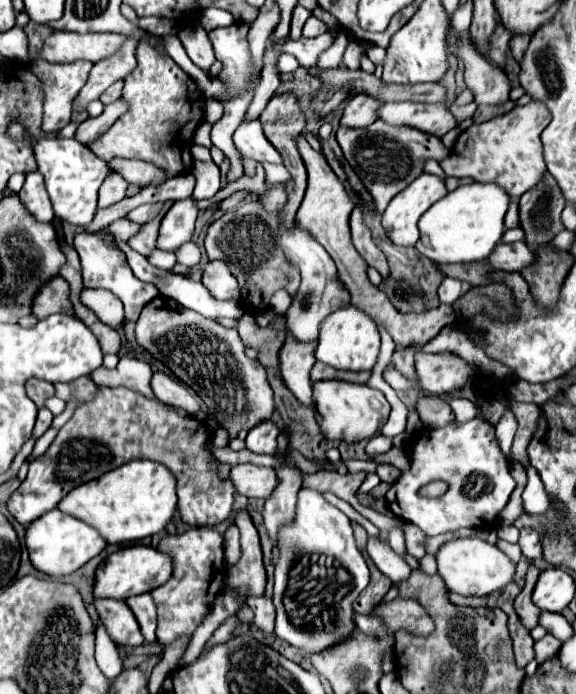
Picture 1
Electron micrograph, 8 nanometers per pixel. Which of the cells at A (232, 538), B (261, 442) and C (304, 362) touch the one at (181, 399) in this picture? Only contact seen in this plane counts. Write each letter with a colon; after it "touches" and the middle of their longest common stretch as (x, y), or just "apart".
A: apart
B: apart
C: apart

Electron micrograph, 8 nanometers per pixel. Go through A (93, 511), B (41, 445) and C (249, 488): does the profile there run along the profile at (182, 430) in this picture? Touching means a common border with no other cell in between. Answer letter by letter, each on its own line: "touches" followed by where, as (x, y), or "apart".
A: touches (125, 463)
B: touches (46, 448)
C: touches (232, 483)

